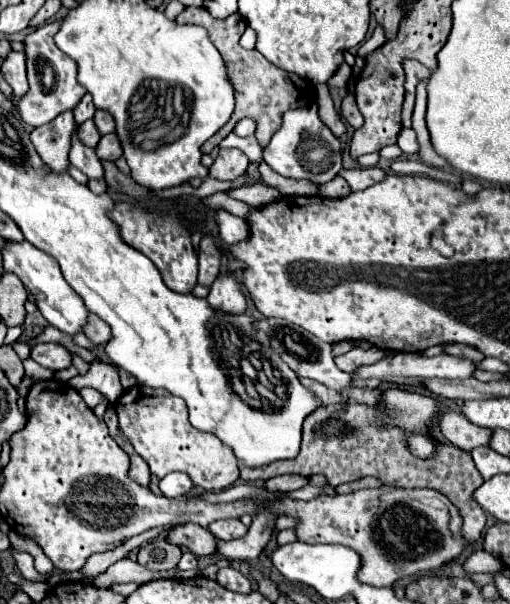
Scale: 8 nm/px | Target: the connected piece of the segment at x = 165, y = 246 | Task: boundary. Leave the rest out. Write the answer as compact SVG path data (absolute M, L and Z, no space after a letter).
M117 204L109 216L113 222L119 224L121 236L123 240L127 240L129 246L153 260L153 264L159 268L165 284L171 290L181 294L191 292L191 288L197 284L197 254L193 252L189 232L181 226L181 220L175 214L167 214L165 218L159 214L145 214L127 204Z

